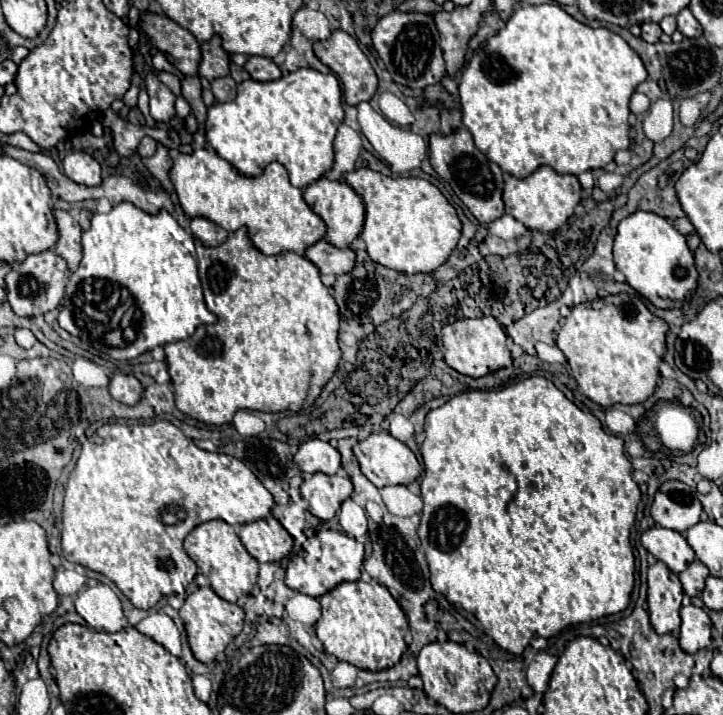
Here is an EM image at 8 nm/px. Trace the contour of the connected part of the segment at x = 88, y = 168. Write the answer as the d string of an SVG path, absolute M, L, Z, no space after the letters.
M70 152L64 158L62 166L64 166L64 174L76 184L98 186L102 182L100 164L86 152Z

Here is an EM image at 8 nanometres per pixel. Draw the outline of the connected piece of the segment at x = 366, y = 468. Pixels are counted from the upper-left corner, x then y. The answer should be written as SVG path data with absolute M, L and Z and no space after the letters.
M388 432L370 434L352 450L360 462L362 474L376 488L384 488L388 484L408 486L420 476L422 468L414 452Z

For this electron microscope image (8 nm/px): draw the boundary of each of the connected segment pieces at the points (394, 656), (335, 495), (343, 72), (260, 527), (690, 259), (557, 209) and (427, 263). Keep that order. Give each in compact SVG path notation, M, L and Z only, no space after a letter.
M344 582L320 596L322 618L316 622L316 636L328 656L344 660L362 670L384 670L394 666L406 650L404 636L408 620L386 586L372 582Z
M310 474L300 486L302 498L308 500L310 512L320 520L332 520L340 504L350 498L352 482L344 474Z
M334 30L332 36L324 42L314 42L314 54L316 58L326 64L344 84L344 100L350 104L350 106L356 106L364 100L370 100L378 88L378 78L368 62L368 58L364 56L364 52L360 50L358 42L346 34L344 30Z
M262 518L250 524L242 524L240 540L248 554L258 562L280 562L292 550L292 536L274 518Z
M636 212L618 224L614 264L624 274L626 282L656 308L664 308L664 298L684 302L696 290L698 270L694 266L694 256L686 246L686 238L666 218L652 212Z
M540 166L528 178L508 178L504 186L504 206L506 214L514 216L528 230L554 232L558 230L572 214L578 202L582 200L582 188L576 176L558 174L550 166Z
M370 168L352 170L342 176L364 200L366 220L362 238L372 262L404 274L434 272L458 244L462 222L444 194L422 178L390 178Z

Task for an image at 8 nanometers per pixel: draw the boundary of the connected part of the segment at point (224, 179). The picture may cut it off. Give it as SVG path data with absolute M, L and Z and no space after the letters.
M200 148L192 156L176 156L170 170L170 180L188 218L204 216L228 232L246 226L250 240L264 254L294 252L302 256L308 246L326 236L324 220L304 202L302 190L290 184L288 172L280 162L272 162L266 166L264 174L248 178L238 174L218 154Z

